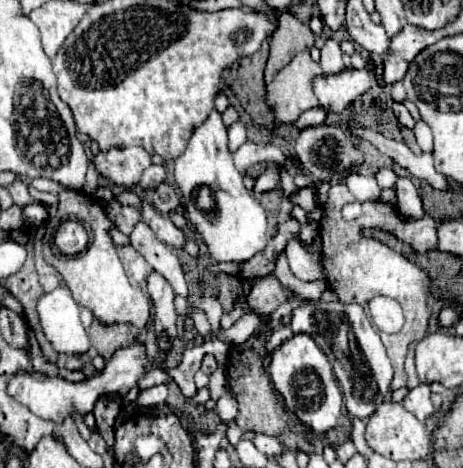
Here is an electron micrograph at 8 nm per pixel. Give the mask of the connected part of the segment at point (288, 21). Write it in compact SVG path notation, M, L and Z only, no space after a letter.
M293 14L279 16L279 28L271 36L271 54L265 68L265 82L271 82L273 76L285 68L295 54L311 48L315 44L315 34Z

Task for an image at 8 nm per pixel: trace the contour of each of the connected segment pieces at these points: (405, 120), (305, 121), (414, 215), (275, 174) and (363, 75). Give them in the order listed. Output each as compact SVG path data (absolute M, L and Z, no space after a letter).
M393 102L393 112L395 112L395 116L397 116L397 120L399 120L401 126L407 126L407 128L413 128L413 126L415 126L415 120L411 118L409 110L407 110L403 104Z
M317 106L317 108L311 108L307 112L303 112L303 116L299 116L299 120L295 122L297 128L307 128L307 126L317 126L317 124L323 124L327 118L327 112Z
M399 178L395 186L395 194L397 194L397 210L401 216L411 220L421 220L425 216L421 206L421 196L411 180Z
M267 166L267 170L265 170L265 172L257 178L257 182L255 182L255 192L263 194L263 192L267 192L267 190L273 190L273 188L279 186L279 180L281 180L279 168Z
M343 70L333 76L321 76L315 80L315 94L319 104L333 114L343 112L353 100L371 88L371 76L365 70Z

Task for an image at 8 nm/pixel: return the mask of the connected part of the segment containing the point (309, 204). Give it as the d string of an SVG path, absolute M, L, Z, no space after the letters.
M303 188L299 190L293 198L291 198L293 204L299 204L303 206L307 212L311 212L315 206L317 206L317 198L315 198L315 188Z

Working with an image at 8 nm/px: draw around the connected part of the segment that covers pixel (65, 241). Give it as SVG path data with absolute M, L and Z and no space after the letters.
M63 222L55 234L55 244L63 254L73 256L75 252L81 252L83 248L87 248L87 232L83 228L81 222Z

